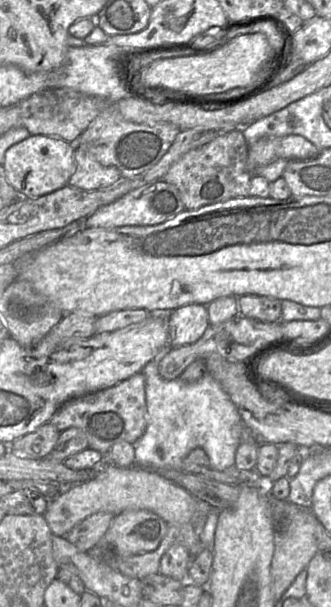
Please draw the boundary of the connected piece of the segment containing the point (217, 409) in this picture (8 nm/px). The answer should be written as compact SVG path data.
M154 359L141 371L145 377L147 405L147 424L144 434L133 443L135 449L135 466L160 470L180 470L183 460L195 448L202 448L207 453L213 469L223 471L235 465L236 451L242 443L244 423L221 385L209 374L195 383L187 383L180 377L165 380L159 374L159 361Z

